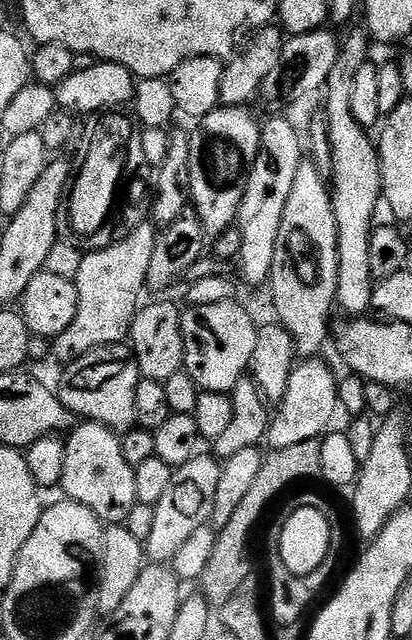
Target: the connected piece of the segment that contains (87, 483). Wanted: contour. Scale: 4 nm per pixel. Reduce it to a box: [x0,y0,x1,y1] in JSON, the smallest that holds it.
[62,422,139,525]

